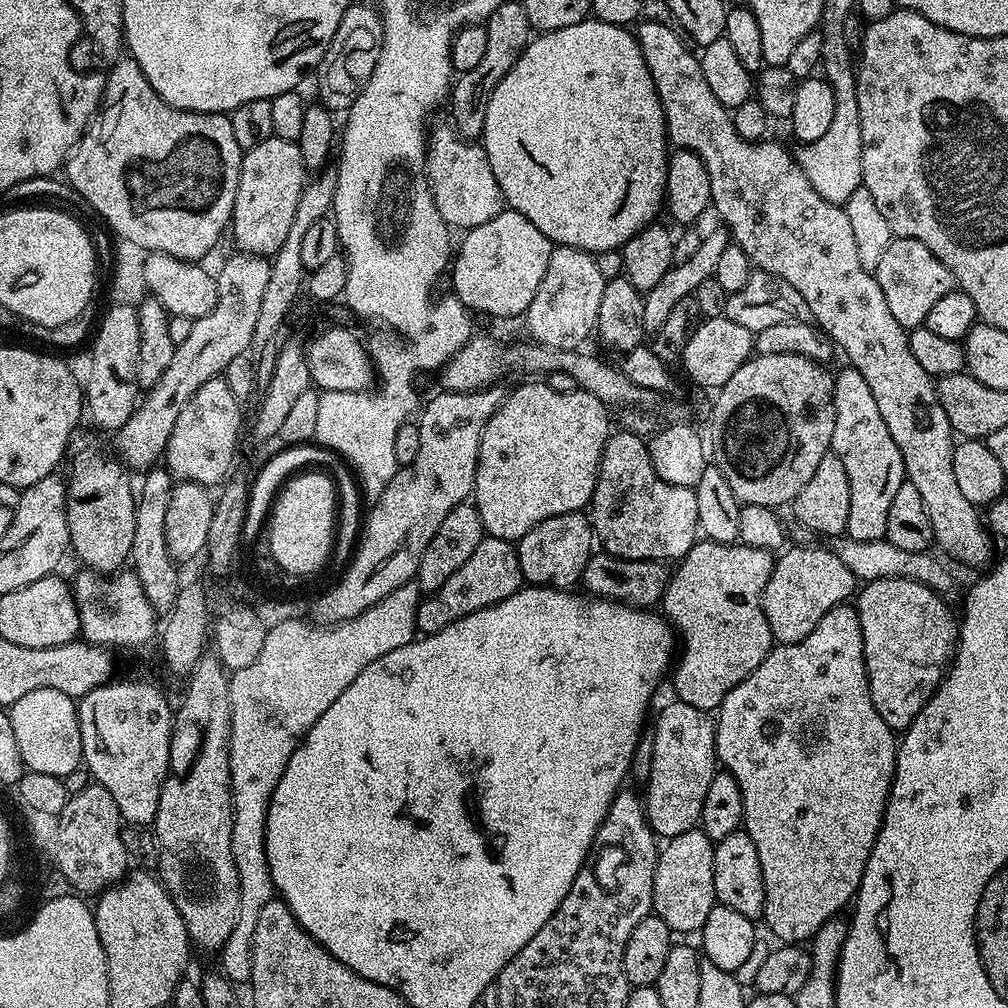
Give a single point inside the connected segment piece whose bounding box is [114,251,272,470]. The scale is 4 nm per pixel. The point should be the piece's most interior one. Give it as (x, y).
(226, 332)

